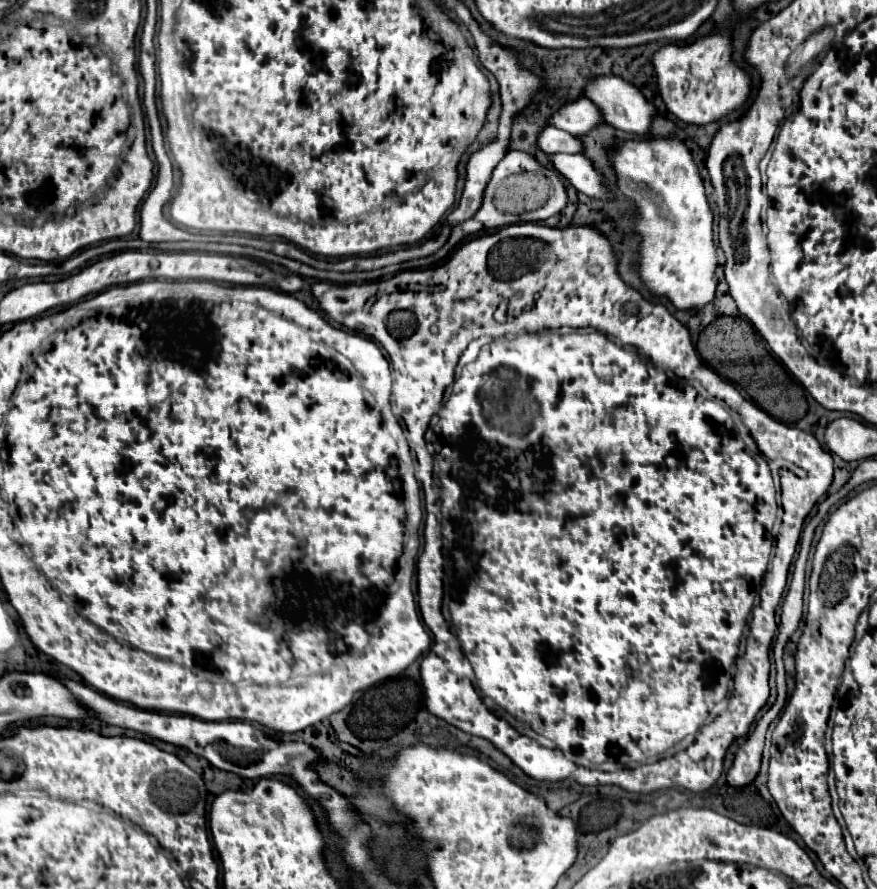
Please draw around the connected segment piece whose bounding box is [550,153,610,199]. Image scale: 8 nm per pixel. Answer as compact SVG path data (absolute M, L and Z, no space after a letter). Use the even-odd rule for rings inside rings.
M554 153L550 155L550 163L568 179L572 187L576 187L580 193L586 193L590 197L610 199L608 189L602 185L602 177L594 171L592 163L584 155L566 155L566 153Z

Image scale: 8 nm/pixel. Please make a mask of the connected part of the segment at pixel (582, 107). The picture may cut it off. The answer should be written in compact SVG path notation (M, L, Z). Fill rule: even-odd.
M586 97L562 105L548 117L548 125L558 127L570 135L584 135L600 123L602 119L598 117L596 105L592 105Z

